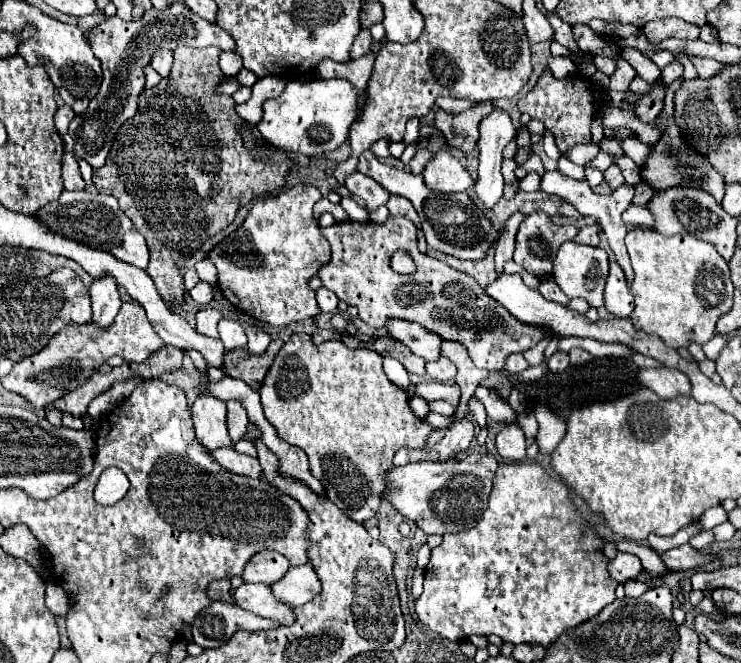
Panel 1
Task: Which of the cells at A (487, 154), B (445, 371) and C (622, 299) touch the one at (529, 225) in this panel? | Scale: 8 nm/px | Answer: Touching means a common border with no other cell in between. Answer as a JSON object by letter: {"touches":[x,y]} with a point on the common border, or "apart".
{"A":"apart","B":"apart","C":"apart"}

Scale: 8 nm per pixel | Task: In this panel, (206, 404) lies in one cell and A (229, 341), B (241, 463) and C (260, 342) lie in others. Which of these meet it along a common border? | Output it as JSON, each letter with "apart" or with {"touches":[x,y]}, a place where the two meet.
{"A":"apart","B":{"touches":[221,447]},"C":"apart"}

